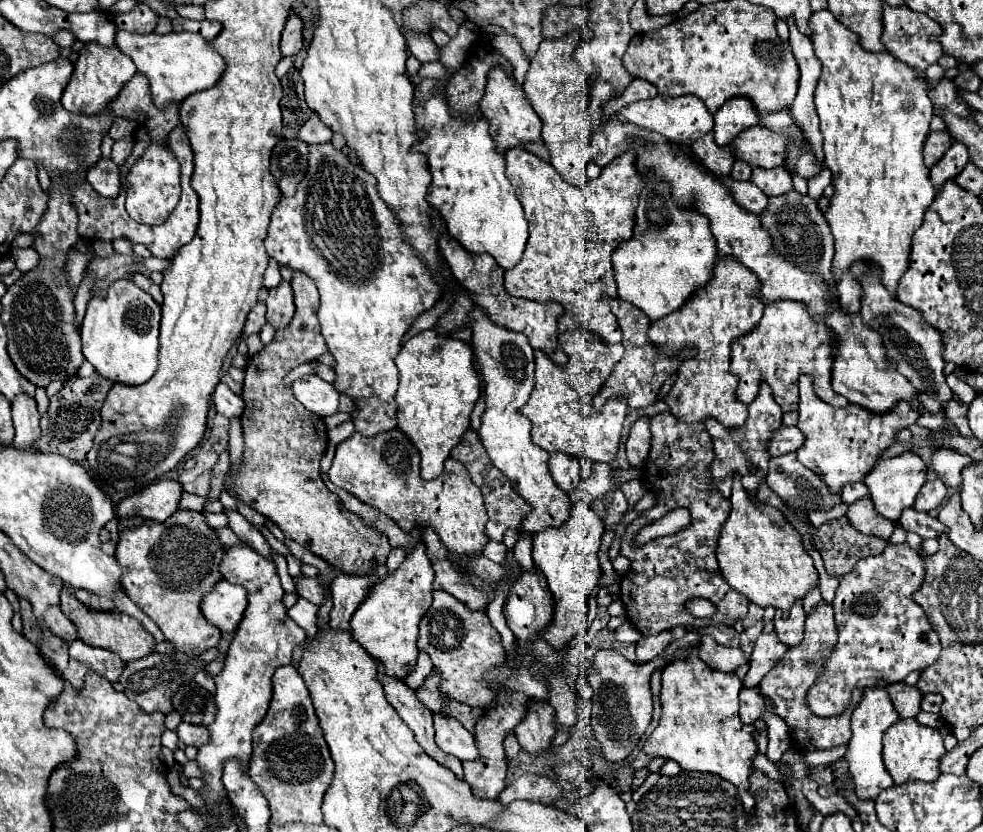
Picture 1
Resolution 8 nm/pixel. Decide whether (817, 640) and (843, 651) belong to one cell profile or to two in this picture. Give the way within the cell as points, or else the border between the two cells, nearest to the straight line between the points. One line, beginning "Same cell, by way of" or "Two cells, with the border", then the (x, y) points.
Two cells, with the border (832, 605), (835, 625), (838, 631), (837, 642), (834, 644), (833, 649), (831, 649), (824, 664), (822, 664), (822, 671), (814, 682)

